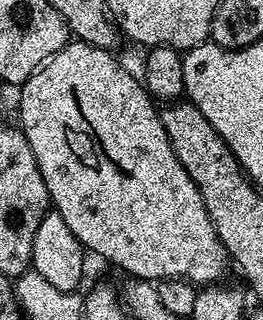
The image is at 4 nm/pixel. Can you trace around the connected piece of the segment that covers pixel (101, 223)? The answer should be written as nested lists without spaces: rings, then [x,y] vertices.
[[[69,41],[19,88],[18,126],[34,153],[34,161],[38,161],[51,206],[70,225],[85,252],[101,255],[106,262],[121,267],[125,276],[215,284],[219,280],[216,278],[230,267],[230,260],[210,221],[210,213],[206,213],[202,193],[198,193],[178,157],[174,157],[157,104],[145,91],[143,82],[137,76],[135,79],[112,54],[103,47]]]

